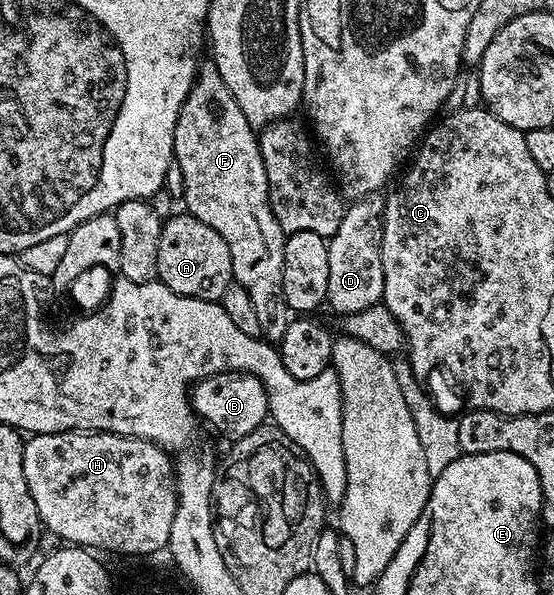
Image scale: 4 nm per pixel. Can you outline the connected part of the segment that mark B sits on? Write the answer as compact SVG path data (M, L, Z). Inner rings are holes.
M241 370L213 374L195 382L188 394L190 404L203 423L211 422L224 437L237 440L267 425L270 418L268 396L256 375Z

